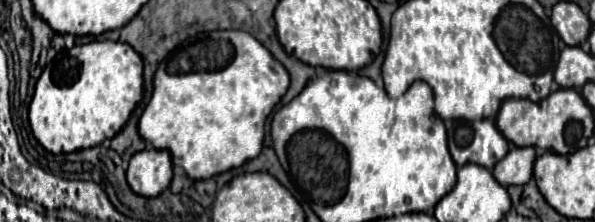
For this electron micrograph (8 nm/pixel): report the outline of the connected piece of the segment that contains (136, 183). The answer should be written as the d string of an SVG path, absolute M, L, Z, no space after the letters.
M142 150L132 156L126 178L136 194L146 198L158 196L170 186L172 156L166 150Z

